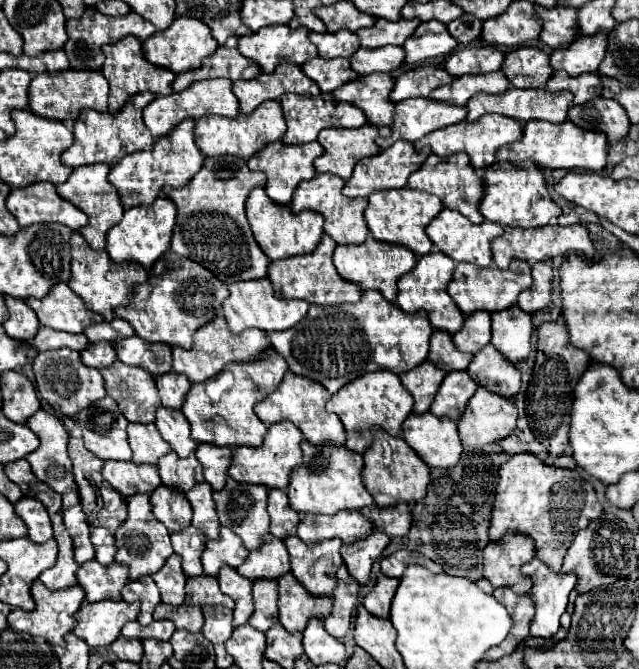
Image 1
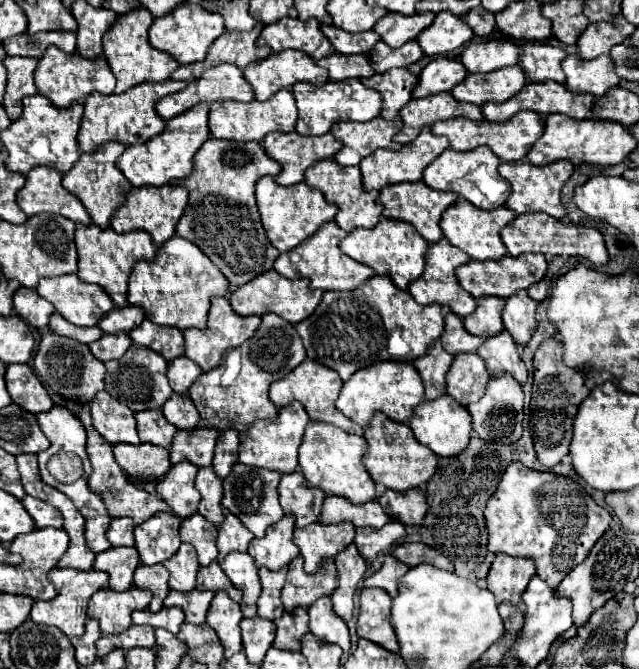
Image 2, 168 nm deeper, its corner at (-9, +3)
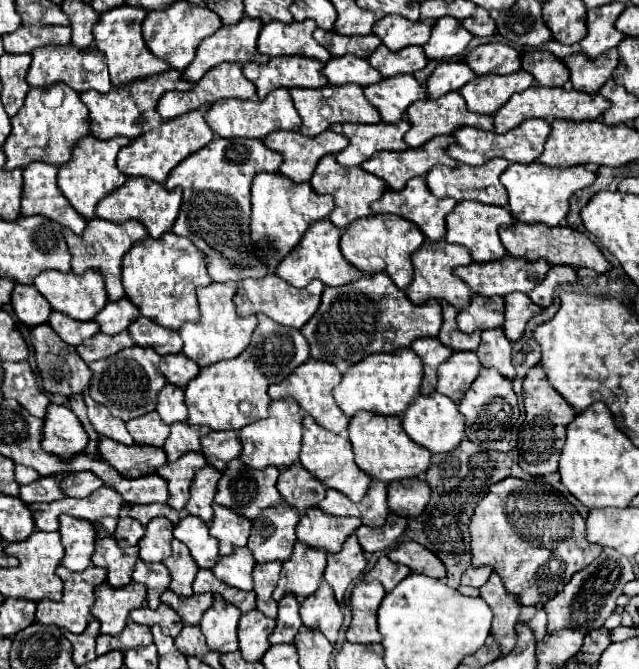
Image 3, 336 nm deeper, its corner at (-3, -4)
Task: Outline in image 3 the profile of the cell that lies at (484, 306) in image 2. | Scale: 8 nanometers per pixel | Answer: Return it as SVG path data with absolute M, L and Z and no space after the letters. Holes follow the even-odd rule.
M473 295L469 305L459 311L457 315L457 325L465 333L473 333L473 329L493 329L501 327L505 321L503 315L503 297L479 297Z

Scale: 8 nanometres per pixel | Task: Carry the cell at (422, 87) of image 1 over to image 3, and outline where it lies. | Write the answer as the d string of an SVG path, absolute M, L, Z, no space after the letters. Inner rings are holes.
M465 61L439 63L427 81L429 97L437 99L449 91L459 91L465 83L473 81L477 75L469 69Z

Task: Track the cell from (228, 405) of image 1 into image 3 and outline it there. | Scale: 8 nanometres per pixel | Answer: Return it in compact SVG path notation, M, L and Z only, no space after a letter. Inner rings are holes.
M259 313L257 319L259 323L253 331L251 343L239 357L205 367L195 379L187 383L185 405L189 409L189 425L207 425L215 431L239 431L245 425L265 419L271 403L267 387L271 383L281 383L295 367L309 359L309 343L299 329L279 325L263 313Z

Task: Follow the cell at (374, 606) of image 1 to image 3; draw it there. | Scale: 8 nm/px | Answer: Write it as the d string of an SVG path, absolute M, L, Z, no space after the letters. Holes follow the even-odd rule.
M383 555L383 557L379 557L379 561L375 563L375 567L365 575L365 581L377 579L377 581L383 583L383 587L385 587L387 591L391 591L391 589L393 589L399 581L403 581L409 573L411 573L411 571L407 569L407 565L397 565L397 563L393 563L387 555Z

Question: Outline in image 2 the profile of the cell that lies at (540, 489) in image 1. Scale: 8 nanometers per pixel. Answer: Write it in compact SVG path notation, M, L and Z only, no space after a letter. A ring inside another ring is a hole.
M521 462L507 466L495 494L487 500L485 518L489 552L533 558L537 574L555 588L571 572L571 566L577 566L587 556L587 550L611 522L611 514L597 506L579 482L561 474L525 468Z

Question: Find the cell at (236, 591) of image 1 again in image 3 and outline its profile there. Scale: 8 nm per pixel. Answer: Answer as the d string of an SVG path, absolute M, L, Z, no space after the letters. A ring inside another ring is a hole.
M247 547L241 549L233 549L235 553L219 557L213 573L219 581L237 587L237 589L251 589L253 581L251 581L251 571L255 567L255 559L253 553Z

